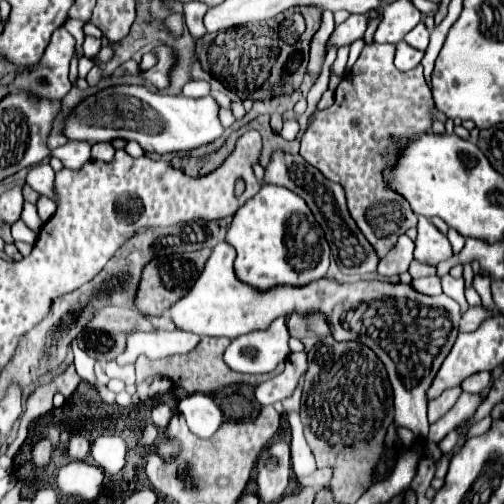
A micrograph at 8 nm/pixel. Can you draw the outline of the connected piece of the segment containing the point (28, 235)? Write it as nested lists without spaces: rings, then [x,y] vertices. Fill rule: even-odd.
[[[17,221],[17,223],[13,225],[11,233],[13,233],[13,239],[15,239],[15,241],[25,241],[25,243],[29,243],[31,245],[36,242],[38,237],[38,233],[29,229],[27,225],[23,225],[23,221]]]

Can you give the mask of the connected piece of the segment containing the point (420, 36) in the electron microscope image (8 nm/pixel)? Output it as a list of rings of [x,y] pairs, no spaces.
[[[419,23],[413,31],[409,31],[405,35],[405,43],[409,43],[411,47],[415,47],[419,51],[425,51],[427,45],[429,45],[429,31],[427,31],[427,27],[423,23]]]

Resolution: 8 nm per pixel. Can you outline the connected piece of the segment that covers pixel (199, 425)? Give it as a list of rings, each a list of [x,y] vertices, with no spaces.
[[[187,395],[177,403],[177,411],[187,419],[189,429],[203,439],[209,439],[223,423],[223,413],[209,395]]]

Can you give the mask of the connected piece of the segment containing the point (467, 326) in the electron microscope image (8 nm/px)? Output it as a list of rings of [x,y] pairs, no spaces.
[[[469,307],[467,313],[461,315],[461,325],[459,325],[459,331],[461,333],[467,333],[467,331],[475,331],[479,327],[479,323],[483,319],[491,317],[489,311],[485,311],[483,307]]]

